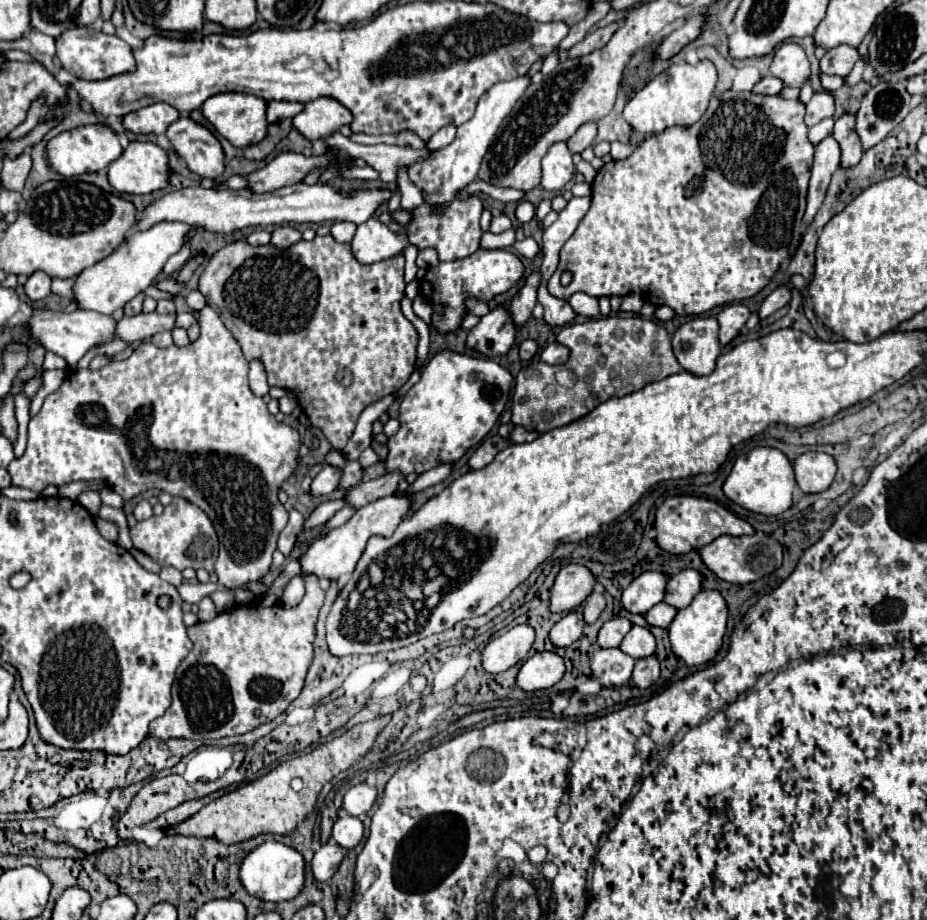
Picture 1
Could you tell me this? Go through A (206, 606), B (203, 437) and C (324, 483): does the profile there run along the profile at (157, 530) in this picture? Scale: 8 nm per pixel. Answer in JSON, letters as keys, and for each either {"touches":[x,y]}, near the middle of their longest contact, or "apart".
{"A":"apart","B":{"touches":[209,519]},"C":"apart"}

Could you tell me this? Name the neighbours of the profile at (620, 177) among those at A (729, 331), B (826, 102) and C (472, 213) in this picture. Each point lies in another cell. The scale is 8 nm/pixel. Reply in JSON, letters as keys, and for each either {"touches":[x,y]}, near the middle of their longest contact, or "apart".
{"A":{"touches":[733,302]},"B":{"touches":[804,117]},"C":"apart"}

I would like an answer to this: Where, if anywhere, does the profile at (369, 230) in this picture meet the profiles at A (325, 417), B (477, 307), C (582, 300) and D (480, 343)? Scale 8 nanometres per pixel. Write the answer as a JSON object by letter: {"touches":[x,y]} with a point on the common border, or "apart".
{"A":{"touches":[371,262]},"B":"apart","C":"apart","D":"apart"}

